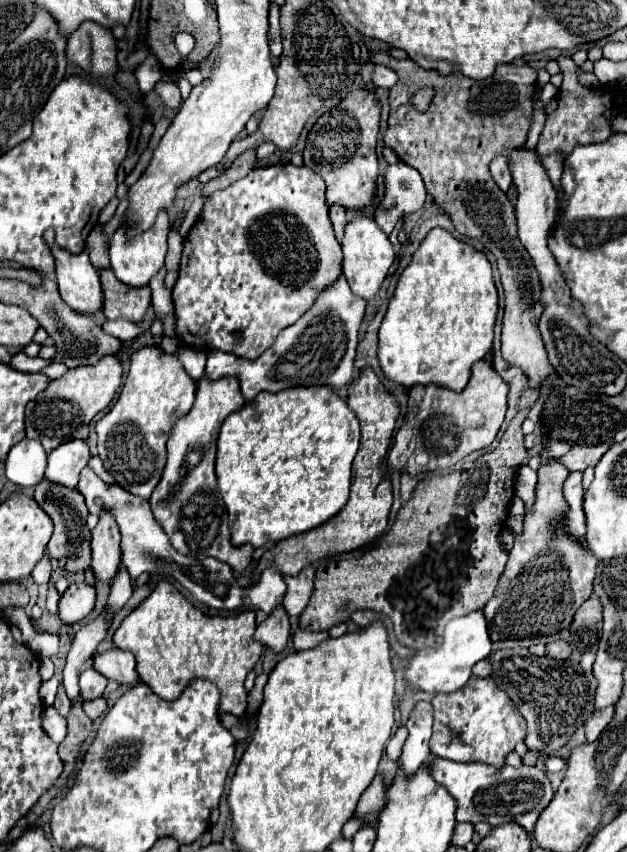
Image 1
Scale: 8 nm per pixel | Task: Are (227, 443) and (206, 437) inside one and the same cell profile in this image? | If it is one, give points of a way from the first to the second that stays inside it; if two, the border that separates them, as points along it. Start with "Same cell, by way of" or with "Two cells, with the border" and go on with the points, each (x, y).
Two cells, with the border (246, 402), (243, 407), (238, 408), (238, 411), (231, 413), (225, 419), (217, 439), (216, 474), (219, 493), (221, 493), (223, 498)

